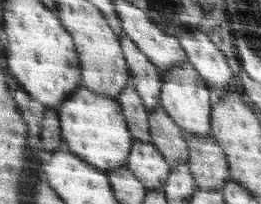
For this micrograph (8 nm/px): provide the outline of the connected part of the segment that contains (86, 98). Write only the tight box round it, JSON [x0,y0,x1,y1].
[59,86,133,174]

